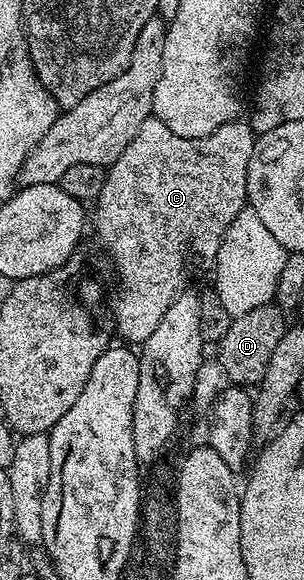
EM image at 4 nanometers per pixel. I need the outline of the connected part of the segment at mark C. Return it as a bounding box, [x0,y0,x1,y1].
[93,115,257,343]

